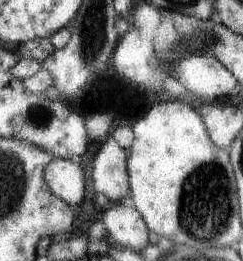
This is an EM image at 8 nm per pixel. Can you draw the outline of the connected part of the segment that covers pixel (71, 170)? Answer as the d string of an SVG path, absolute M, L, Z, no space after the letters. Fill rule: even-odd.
M56 158L45 171L50 187L75 209L86 201L86 171L78 160Z

